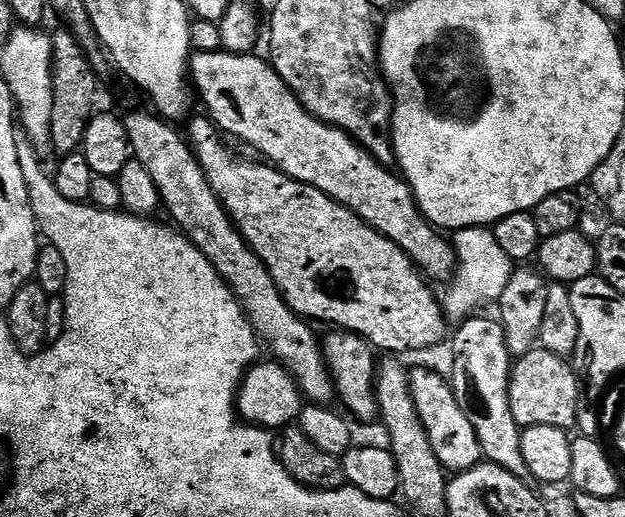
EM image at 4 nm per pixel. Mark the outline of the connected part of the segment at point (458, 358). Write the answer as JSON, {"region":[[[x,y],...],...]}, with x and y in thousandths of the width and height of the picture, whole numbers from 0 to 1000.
{"region":[[[768,611],[763,619],[749,619],[730,644],[725,640],[723,650],[723,727],[720,741],[733,778],[749,799],[752,816],[762,834],[762,845],[768,857],[768,872],[773,888],[784,897],[795,897],[808,905],[816,917],[822,917],[832,928],[840,932],[851,928],[851,917],[842,901],[842,886],[835,886],[835,834],[832,818],[822,809],[816,793],[816,770],[813,768],[813,749],[819,729],[819,706],[822,691],[813,681],[811,654],[806,644],[806,632],[798,617],[779,619],[778,613]]]}

